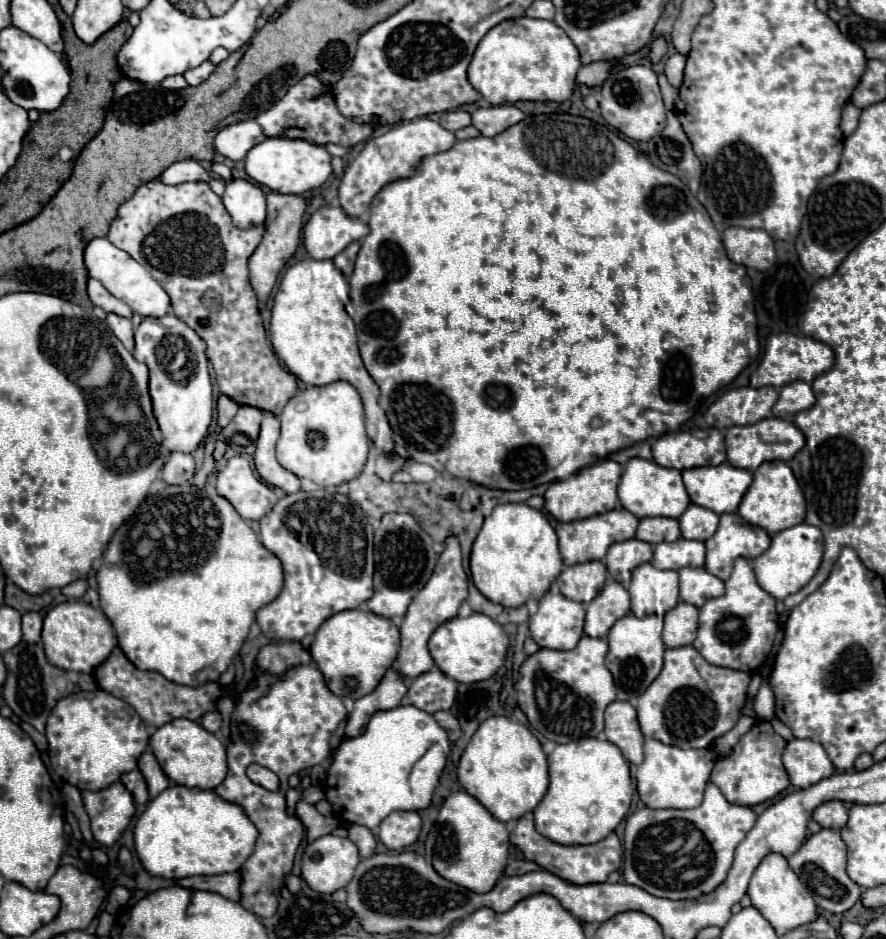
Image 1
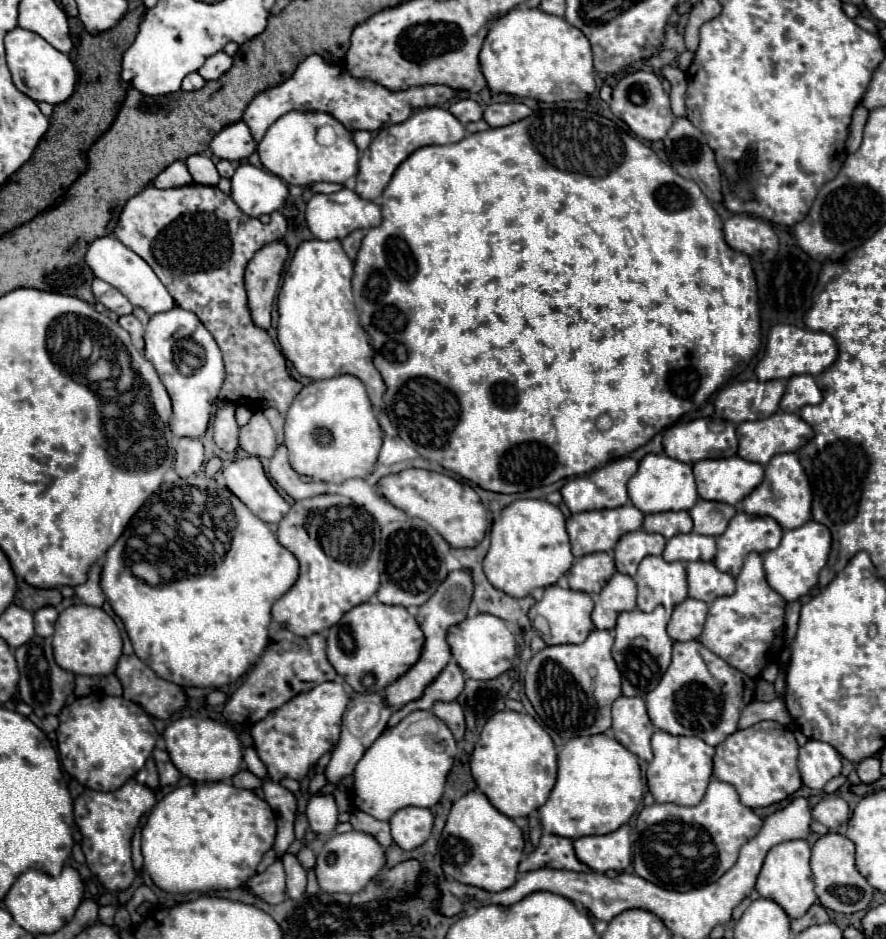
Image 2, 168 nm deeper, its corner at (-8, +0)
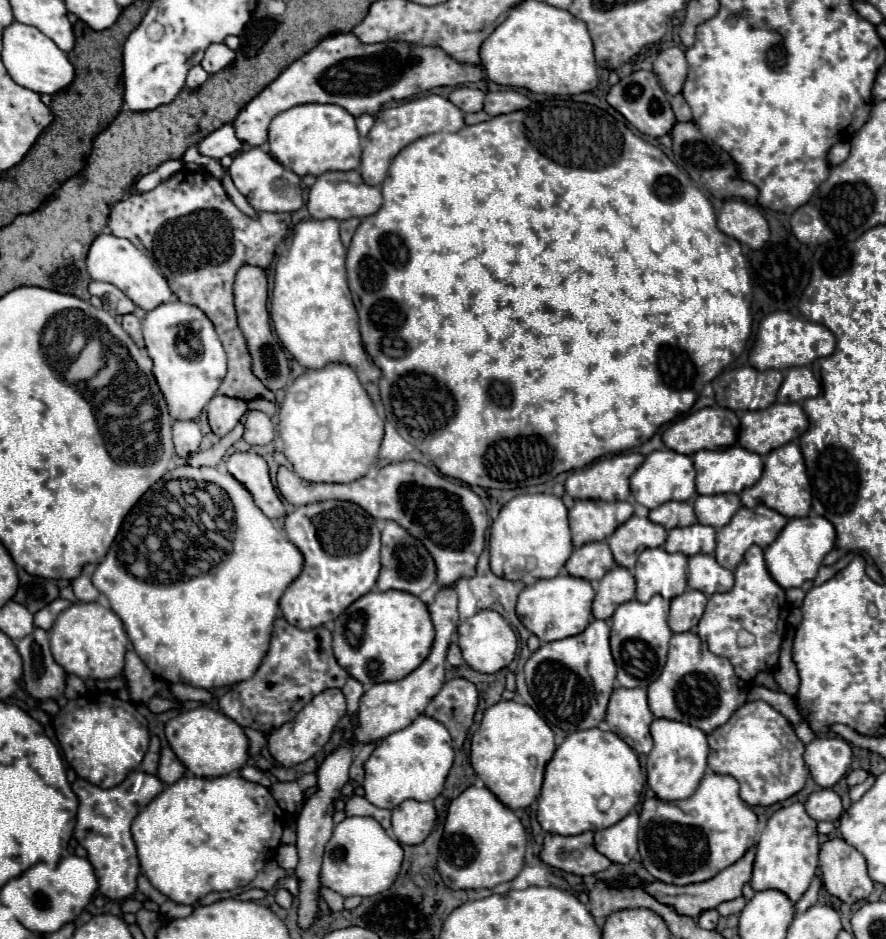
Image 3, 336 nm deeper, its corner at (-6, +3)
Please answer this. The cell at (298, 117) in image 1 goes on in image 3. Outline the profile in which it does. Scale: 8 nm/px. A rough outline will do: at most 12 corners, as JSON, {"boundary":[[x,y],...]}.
{"boundary":[[324,38],[232,122],[250,146],[280,112],[372,114],[484,80],[440,46]]}

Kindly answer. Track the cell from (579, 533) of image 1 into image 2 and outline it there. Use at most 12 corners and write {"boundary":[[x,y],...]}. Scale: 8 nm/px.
{"boundary":[[634,505],[566,521],[572,555],[608,553],[642,527]]}

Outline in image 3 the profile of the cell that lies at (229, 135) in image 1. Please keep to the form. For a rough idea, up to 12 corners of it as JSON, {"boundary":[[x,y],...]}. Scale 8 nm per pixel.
{"boundary":[[230,124],[210,132],[200,144],[202,156],[220,160],[242,148]]}

